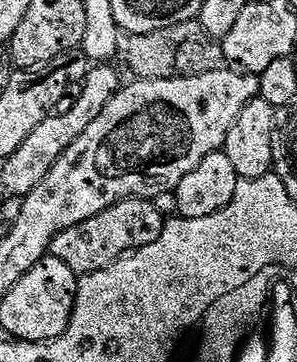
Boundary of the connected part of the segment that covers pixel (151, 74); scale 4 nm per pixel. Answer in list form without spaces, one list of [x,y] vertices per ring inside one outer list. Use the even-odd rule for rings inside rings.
[[[199,20],[162,25],[150,33],[127,34],[120,43],[119,52],[124,55],[135,78],[169,79],[181,74],[200,75],[215,70],[223,60],[223,46],[206,33]]]

